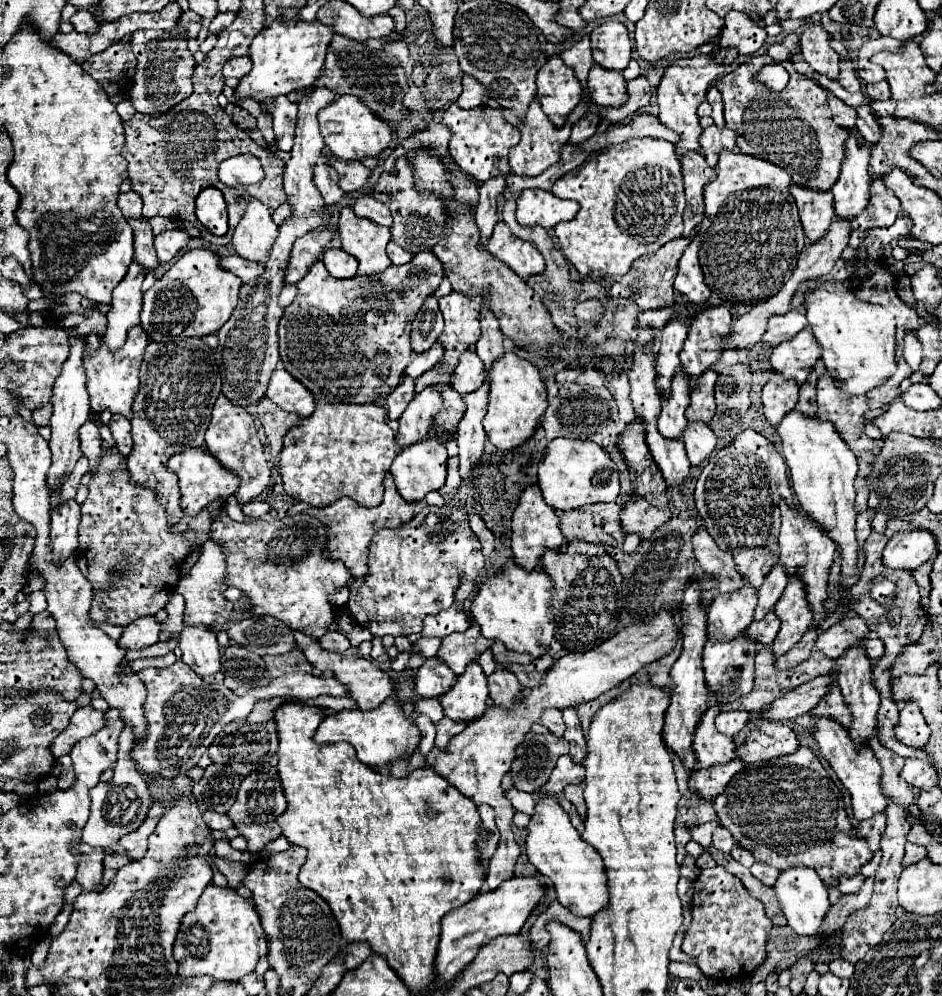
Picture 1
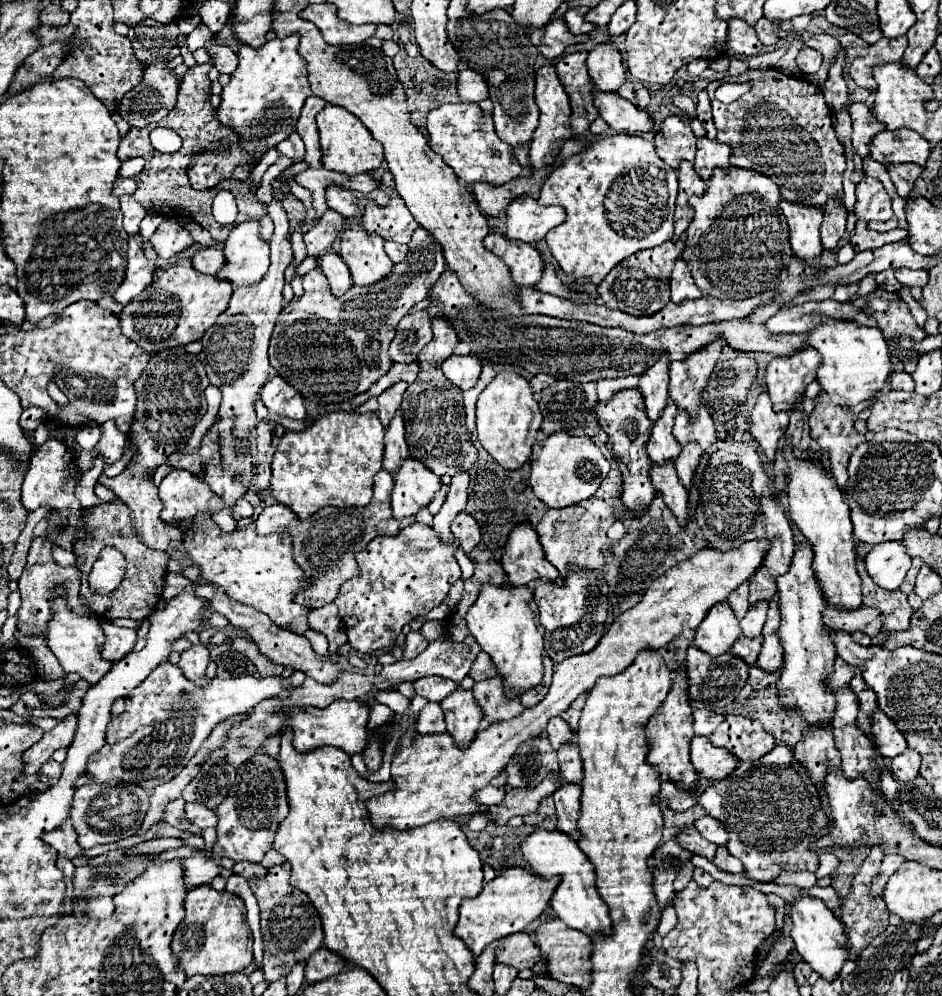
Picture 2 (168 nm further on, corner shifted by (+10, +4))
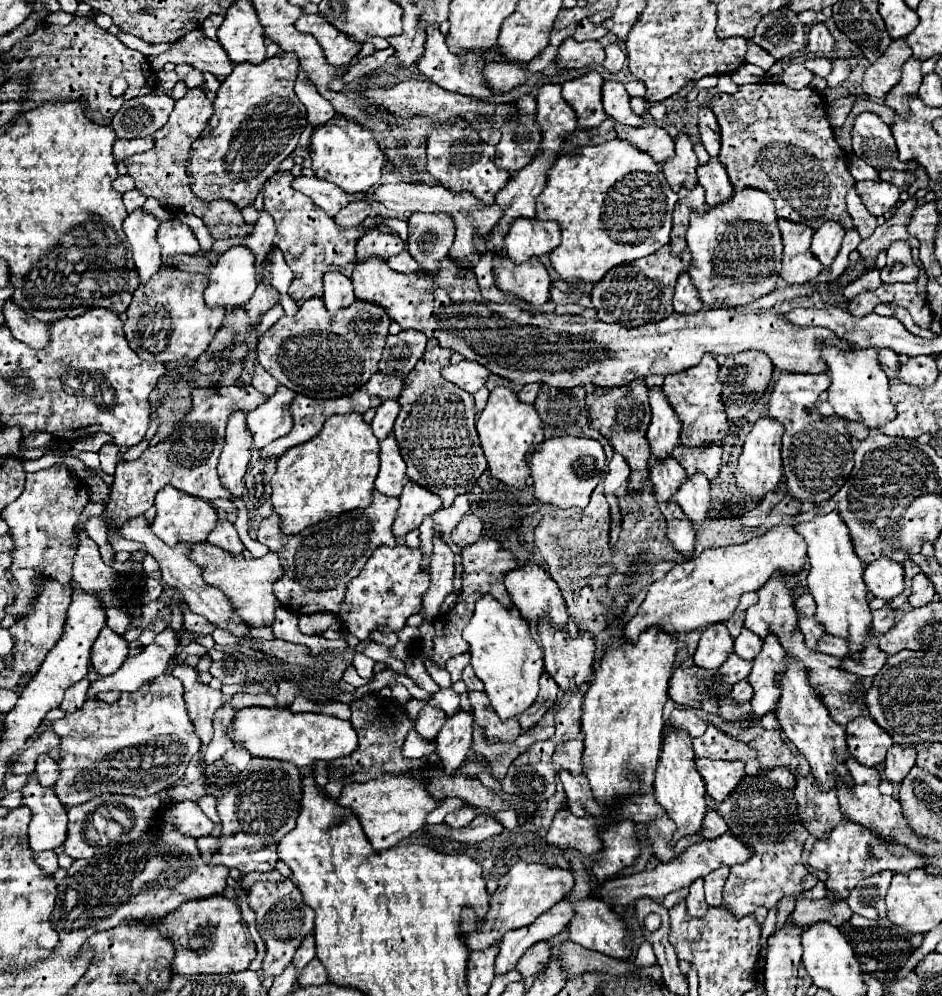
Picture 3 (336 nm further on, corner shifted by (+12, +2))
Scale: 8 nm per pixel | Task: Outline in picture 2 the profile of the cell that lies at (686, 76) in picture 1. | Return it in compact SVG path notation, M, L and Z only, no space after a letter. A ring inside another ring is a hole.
M669 115L655 133L657 155L673 169L679 167L679 161L695 159L695 141L697 137L691 131L691 119L685 115Z

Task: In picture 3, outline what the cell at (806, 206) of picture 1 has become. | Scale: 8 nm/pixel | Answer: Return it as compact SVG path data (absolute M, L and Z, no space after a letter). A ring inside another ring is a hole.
M783 219L779 221L779 231L783 239L781 277L789 285L811 283L823 271L823 265L819 265L819 261L815 261L815 255L809 251L815 231L803 223Z

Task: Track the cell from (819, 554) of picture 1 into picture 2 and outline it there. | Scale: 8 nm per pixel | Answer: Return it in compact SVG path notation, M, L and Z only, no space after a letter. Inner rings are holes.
M805 541L797 545L789 571L777 577L777 591L779 591L779 611L781 611L779 635L785 651L781 677L777 681L781 703L785 707L797 707L803 713L807 725L829 721L833 717L833 693L825 689L825 679L833 669L833 661L837 653L829 629L823 623L823 611L827 607L827 601L821 593L817 575L813 571L811 543Z

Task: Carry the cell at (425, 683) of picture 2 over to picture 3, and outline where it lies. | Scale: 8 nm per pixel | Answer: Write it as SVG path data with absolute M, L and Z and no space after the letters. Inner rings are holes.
M451 687L449 689L441 689L439 693L435 693L429 703L435 705L435 707L439 707L441 711L445 711L447 717L459 713L459 709L461 709L459 707L459 695Z

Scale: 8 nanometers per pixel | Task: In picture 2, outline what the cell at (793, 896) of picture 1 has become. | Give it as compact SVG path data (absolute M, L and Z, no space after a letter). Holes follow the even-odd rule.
M801 895L789 905L789 917L791 917L791 939L795 943L795 949L811 965L813 971L817 971L825 979L833 979L839 975L839 969L847 961L847 937L843 923L835 917L835 913L821 901L811 895Z

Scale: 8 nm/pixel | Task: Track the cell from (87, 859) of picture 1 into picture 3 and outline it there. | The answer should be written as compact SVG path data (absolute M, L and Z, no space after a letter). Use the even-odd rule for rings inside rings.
M37 777L31 779L21 789L21 805L31 809L29 821L29 847L37 851L47 851L63 845L67 837L67 811L53 795L51 787L39 785Z

